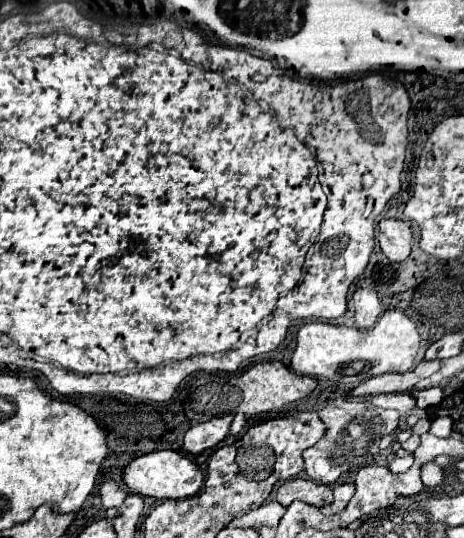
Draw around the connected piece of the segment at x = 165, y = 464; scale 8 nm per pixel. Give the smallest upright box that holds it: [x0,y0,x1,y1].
[121,450,203,500]

